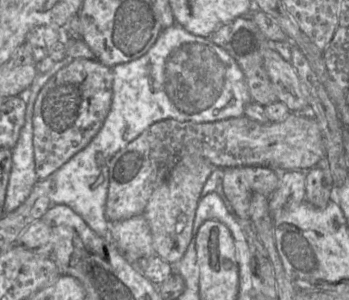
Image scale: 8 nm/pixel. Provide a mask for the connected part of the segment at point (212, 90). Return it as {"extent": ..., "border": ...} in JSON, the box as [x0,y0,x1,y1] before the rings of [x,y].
{"extent":[49,24,252,238],"border":[[[179,24],[163,29],[153,46],[140,58],[121,63],[113,71],[113,97],[111,109],[100,131],[91,142],[59,170],[52,174],[49,199],[52,205],[71,207],[99,236],[109,238],[111,223],[106,217],[109,186],[109,163],[112,157],[136,139],[152,124],[165,119],[180,122],[212,123],[244,116],[244,109],[252,99],[244,74],[233,57],[208,38],[193,35]]]}

